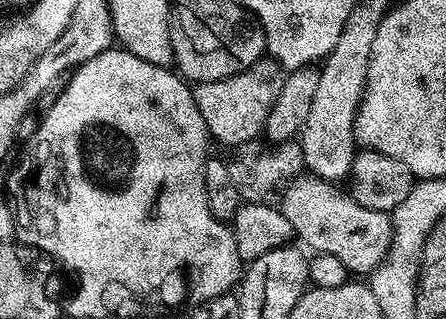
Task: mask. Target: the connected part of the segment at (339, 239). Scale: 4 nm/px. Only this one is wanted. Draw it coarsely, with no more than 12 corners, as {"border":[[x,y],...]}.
{"border":[[299,176],[280,209],[311,251],[366,276],[394,223],[340,186]]}

